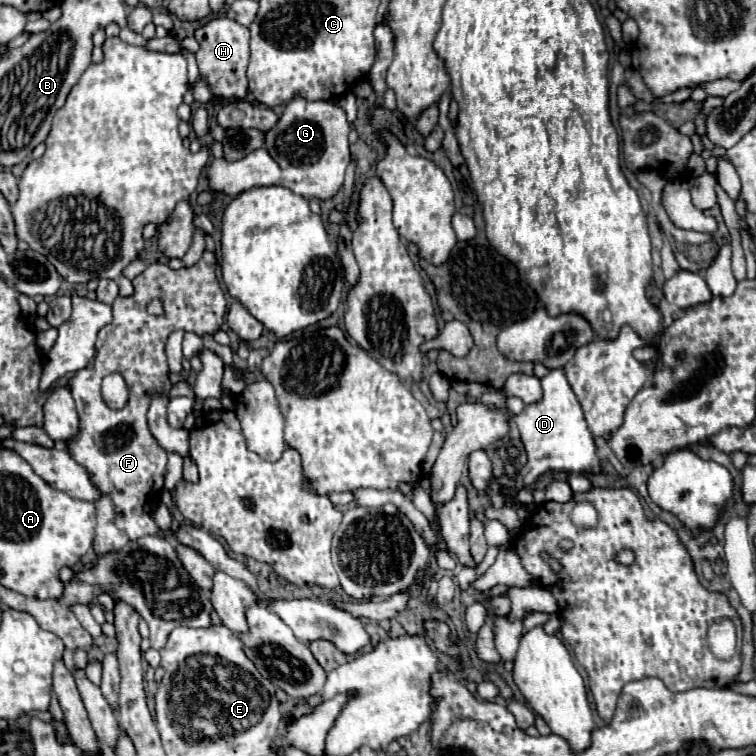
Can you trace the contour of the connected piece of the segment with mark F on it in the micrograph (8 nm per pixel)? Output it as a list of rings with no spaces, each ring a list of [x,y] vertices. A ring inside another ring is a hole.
[[[206,251],[190,269],[172,271],[168,265],[152,263],[132,279],[132,285],[132,297],[116,297],[114,319],[98,333],[96,357],[68,381],[80,417],[80,433],[70,437],[66,447],[70,457],[92,473],[92,481],[96,481],[96,489],[102,493],[100,501],[94,501],[98,517],[94,553],[98,557],[122,549],[128,541],[158,533],[152,513],[164,487],[166,451],[156,445],[148,429],[146,411],[152,397],[168,393],[172,387],[164,343],[176,329],[194,331],[196,335],[216,333],[226,313],[226,299],[216,279],[216,255],[212,251]],[[156,297],[164,301],[164,315],[150,317],[146,303]],[[112,373],[120,373],[128,381],[130,397],[122,409],[110,409],[100,395],[102,379]]]

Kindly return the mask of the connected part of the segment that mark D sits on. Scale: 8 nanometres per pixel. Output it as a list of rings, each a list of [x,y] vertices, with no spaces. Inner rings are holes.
[[[552,369],[542,379],[542,401],[528,405],[520,415],[512,415],[511,421],[520,429],[524,451],[528,455],[526,465],[520,469],[516,489],[528,487],[536,481],[538,475],[546,471],[566,471],[566,473],[598,473],[600,459],[596,455],[594,439],[586,427],[582,407],[568,385],[562,369]]]

